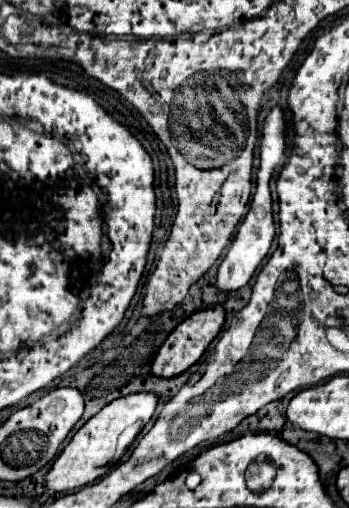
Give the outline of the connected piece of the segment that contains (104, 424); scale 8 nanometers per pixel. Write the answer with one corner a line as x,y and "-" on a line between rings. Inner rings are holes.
149,392
129,394
129,396
109,402
99,414
95,414
83,428
79,428
75,432
71,442
63,448
63,452
53,462
43,484
53,492
71,492
71,490
83,488
83,486
95,482
97,478
105,476
117,460
115,452
117,452
119,434
133,424
139,424
139,430
141,430
151,420
155,406
157,406
157,396
149,394

